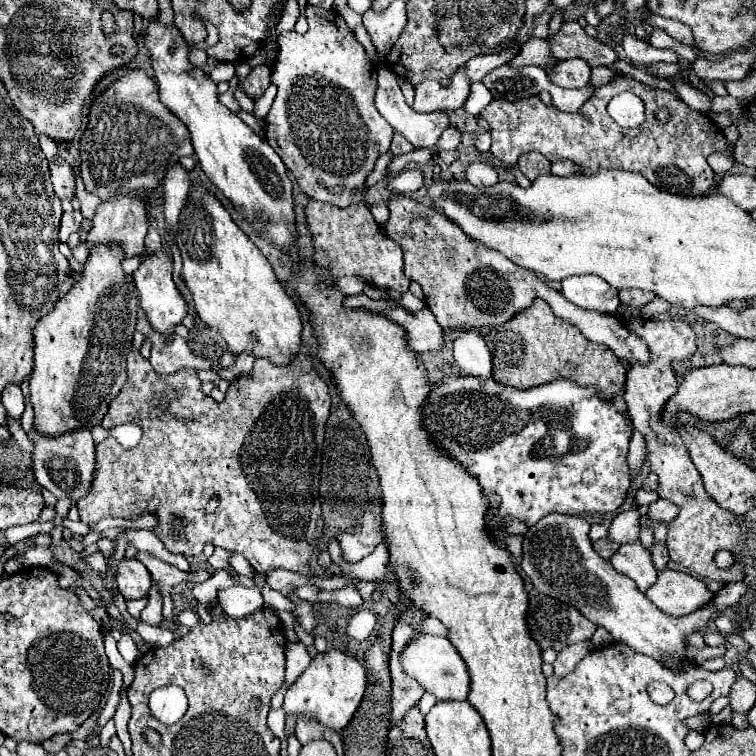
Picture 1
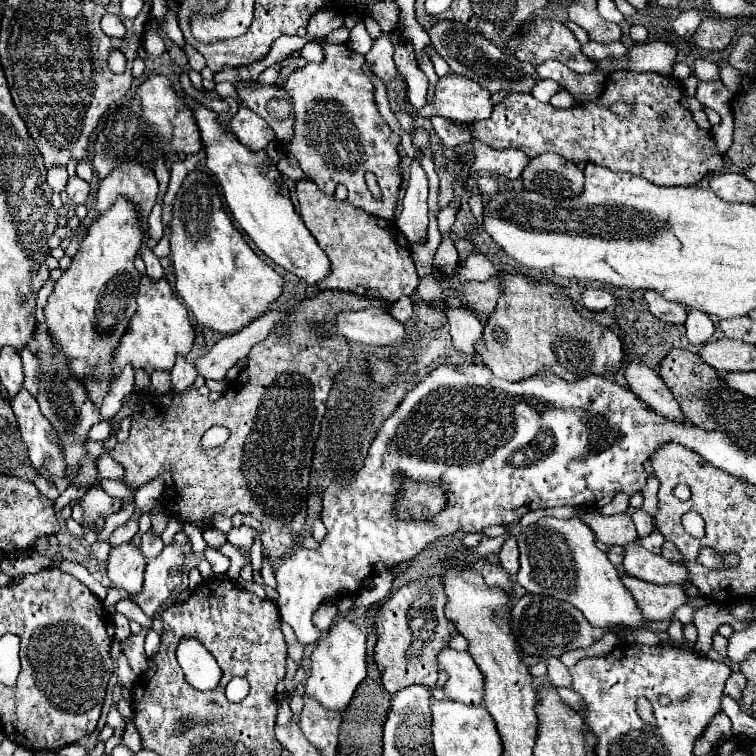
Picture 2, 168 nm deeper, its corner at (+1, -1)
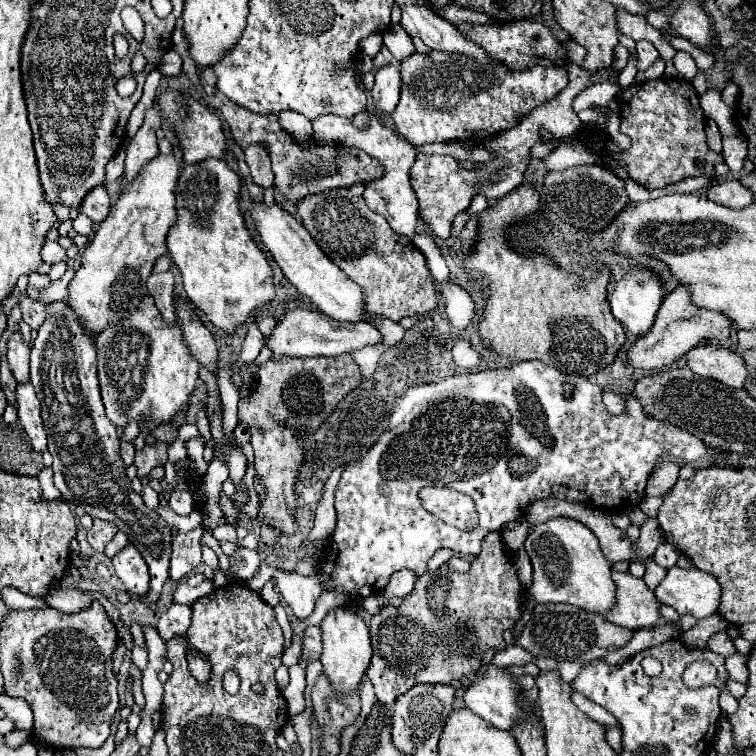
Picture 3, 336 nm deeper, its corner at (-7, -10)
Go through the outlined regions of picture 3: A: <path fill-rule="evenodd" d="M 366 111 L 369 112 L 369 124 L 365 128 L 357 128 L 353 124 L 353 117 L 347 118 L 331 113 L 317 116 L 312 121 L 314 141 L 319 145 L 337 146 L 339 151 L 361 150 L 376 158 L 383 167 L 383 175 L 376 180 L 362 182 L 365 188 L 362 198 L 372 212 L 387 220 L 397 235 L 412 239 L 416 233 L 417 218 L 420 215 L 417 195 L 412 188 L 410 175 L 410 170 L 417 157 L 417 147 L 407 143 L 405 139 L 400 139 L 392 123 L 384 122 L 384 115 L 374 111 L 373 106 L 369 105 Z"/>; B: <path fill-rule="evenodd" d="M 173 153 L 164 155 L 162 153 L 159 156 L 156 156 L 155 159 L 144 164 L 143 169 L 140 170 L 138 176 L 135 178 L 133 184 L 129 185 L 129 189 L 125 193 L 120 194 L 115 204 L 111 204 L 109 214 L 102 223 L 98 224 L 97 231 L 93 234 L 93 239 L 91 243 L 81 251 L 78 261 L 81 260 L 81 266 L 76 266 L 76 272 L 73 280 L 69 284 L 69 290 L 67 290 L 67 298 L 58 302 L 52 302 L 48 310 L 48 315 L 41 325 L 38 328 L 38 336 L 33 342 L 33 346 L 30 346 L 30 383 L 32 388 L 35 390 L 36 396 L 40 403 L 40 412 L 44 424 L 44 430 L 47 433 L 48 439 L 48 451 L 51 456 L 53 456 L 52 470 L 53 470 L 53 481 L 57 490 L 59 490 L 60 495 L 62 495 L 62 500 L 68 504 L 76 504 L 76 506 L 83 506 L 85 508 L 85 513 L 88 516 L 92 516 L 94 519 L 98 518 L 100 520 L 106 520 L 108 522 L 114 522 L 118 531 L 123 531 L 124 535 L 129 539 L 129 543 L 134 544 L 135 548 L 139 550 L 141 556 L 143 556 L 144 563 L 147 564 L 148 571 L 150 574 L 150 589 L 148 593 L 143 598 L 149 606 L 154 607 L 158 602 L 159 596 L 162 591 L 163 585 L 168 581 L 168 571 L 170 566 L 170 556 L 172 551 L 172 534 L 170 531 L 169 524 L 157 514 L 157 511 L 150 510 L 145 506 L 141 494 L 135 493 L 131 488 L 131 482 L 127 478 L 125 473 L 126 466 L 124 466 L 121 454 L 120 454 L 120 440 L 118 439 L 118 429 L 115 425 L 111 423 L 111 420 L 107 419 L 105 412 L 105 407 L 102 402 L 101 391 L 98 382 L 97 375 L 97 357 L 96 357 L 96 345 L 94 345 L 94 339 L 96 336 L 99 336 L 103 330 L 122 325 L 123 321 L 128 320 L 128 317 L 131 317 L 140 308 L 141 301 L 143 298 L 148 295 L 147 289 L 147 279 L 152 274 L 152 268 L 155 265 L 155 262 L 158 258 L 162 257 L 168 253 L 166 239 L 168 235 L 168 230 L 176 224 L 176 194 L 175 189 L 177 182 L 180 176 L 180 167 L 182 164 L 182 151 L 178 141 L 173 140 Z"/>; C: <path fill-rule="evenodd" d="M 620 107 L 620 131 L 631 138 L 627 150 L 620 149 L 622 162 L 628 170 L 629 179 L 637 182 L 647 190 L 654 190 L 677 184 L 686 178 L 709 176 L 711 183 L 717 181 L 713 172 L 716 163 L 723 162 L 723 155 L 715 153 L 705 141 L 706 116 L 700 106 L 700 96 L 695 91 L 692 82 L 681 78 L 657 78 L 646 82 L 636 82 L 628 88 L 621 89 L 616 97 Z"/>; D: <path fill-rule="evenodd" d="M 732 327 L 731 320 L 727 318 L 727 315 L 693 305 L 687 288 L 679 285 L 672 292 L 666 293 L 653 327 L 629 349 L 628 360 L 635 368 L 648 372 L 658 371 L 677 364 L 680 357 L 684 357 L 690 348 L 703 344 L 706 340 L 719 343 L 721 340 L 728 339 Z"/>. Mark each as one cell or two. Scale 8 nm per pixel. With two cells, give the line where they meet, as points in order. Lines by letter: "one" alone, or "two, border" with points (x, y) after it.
A: one
B: two, border (65, 300), (77, 321), (94, 338)
C: one
D: one

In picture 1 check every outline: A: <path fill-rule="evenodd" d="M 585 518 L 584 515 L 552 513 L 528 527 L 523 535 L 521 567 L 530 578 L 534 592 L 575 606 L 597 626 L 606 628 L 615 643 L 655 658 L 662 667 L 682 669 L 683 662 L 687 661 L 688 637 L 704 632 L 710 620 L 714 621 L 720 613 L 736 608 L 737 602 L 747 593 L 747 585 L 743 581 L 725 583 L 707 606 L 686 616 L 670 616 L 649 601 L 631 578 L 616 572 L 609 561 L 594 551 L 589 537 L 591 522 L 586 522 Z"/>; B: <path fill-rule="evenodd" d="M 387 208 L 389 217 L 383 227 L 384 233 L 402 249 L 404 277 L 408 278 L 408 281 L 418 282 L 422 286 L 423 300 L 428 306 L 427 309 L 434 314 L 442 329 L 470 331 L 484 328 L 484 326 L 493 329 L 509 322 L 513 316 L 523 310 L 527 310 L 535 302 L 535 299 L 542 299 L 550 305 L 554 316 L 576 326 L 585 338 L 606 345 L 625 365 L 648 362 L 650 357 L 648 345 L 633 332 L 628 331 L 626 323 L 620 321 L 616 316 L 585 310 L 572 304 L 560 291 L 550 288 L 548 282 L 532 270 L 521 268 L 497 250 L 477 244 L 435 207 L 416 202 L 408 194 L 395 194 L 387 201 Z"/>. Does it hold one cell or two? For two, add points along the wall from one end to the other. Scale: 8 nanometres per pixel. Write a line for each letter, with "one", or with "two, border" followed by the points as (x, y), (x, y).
A: one
B: one

